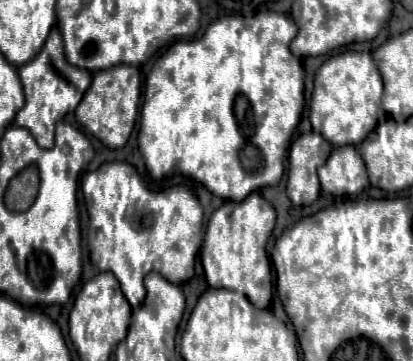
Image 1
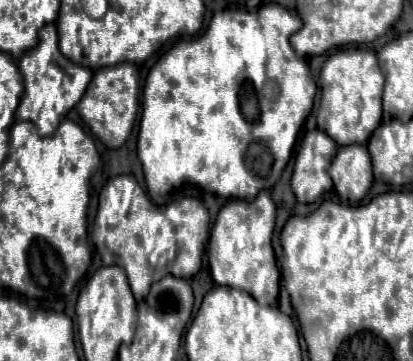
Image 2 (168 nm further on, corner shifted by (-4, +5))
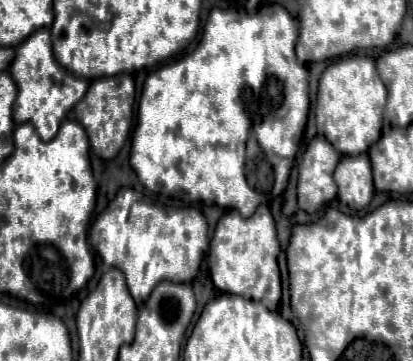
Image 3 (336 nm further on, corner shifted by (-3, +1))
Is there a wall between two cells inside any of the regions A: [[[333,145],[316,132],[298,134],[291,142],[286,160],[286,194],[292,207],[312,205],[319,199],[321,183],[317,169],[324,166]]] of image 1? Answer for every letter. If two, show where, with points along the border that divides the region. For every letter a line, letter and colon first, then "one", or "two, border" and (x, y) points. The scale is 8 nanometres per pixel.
A: one

